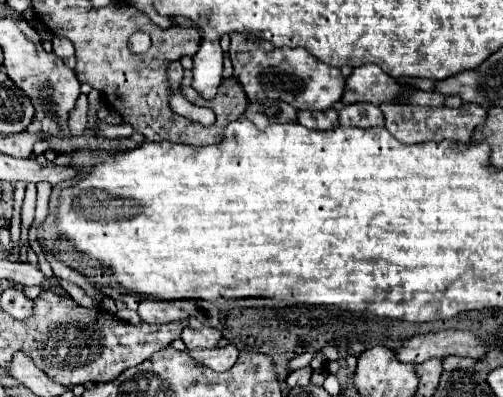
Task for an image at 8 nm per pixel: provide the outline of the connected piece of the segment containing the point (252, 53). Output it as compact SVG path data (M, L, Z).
M231 32L229 58L233 62L233 78L243 86L249 102L261 98L283 100L297 110L329 110L341 100L345 78L333 66L319 62L305 48L275 48L271 42Z

